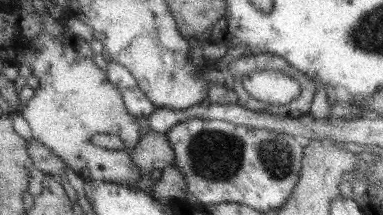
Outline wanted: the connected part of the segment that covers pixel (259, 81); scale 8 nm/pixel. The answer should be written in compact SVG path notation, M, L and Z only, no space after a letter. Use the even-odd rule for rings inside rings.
M255 71L245 75L242 84L251 97L280 107L286 107L301 91L296 81L279 71Z

